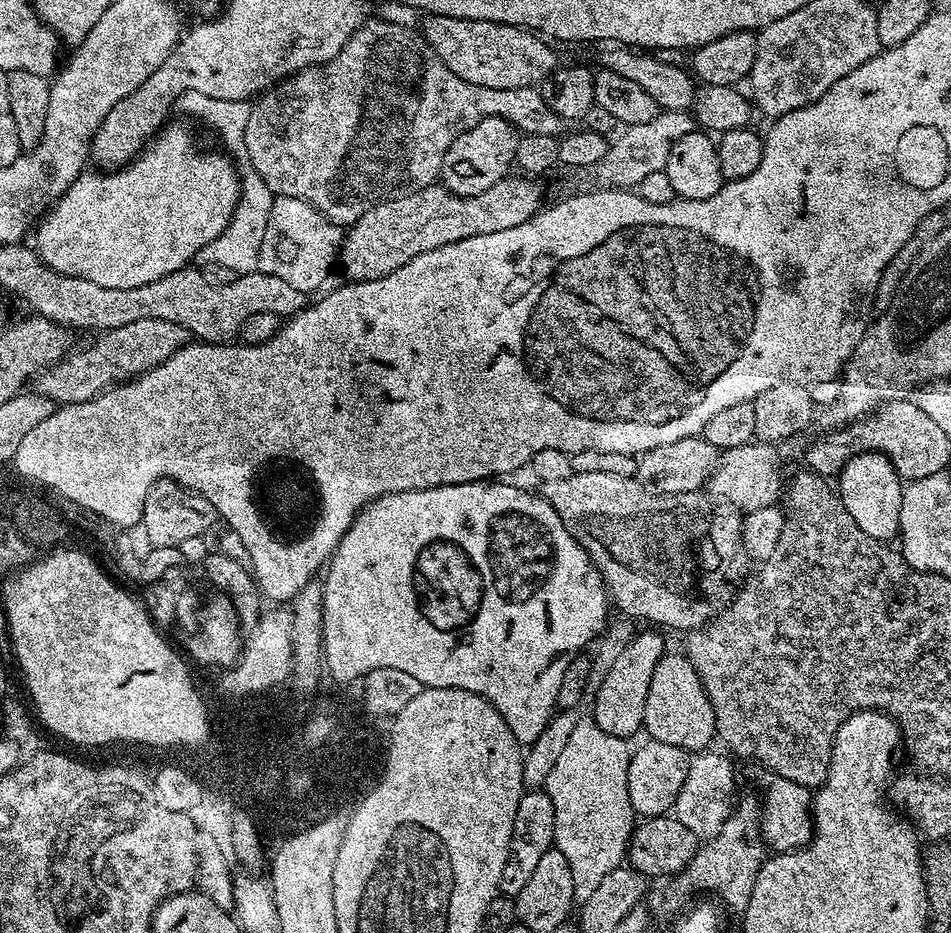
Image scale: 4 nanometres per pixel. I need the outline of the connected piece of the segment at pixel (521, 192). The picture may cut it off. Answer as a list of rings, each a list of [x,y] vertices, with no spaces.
[[[509,174],[494,182],[490,190],[482,190],[482,194],[454,196],[443,184],[437,182],[417,192],[375,204],[343,233],[338,253],[339,267],[344,267],[344,272],[348,275],[345,277],[349,281],[386,278],[386,274],[394,274],[398,266],[406,266],[410,258],[418,258],[418,254],[426,250],[438,250],[438,246],[450,246],[450,242],[462,242],[462,238],[478,238],[478,234],[498,234],[498,230],[522,226],[522,222],[534,218],[534,214],[545,203],[544,188],[540,183],[539,179],[529,178],[524,174]]]

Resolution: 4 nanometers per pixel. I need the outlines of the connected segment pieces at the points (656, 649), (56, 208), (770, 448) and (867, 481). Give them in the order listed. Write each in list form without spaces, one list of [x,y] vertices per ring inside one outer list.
[[[637,631],[633,635],[626,650],[618,654],[614,666],[606,670],[606,678],[602,678],[602,686],[594,690],[596,701],[592,704],[590,720],[598,726],[598,730],[606,730],[606,734],[631,738],[636,731],[639,733],[644,727],[646,690],[649,689],[654,666],[658,666],[658,662],[666,654],[664,640],[656,633],[659,631],[648,631],[652,632]]]
[[[165,123],[131,164],[115,170],[81,172],[62,199],[48,209],[34,232],[34,247],[46,266],[118,290],[146,286],[174,270],[189,267],[196,252],[226,230],[240,196],[240,177],[232,157],[220,150],[200,152],[191,130],[172,123]]]
[[[753,442],[721,452],[720,464],[707,482],[707,491],[717,501],[726,503],[741,513],[773,507],[786,488],[784,456],[780,451],[777,445]]]
[[[859,452],[856,456],[852,456],[841,469],[838,483],[840,483],[840,488],[838,484],[838,495],[842,506],[846,510],[846,514],[850,514],[850,518],[854,518],[854,522],[858,524],[858,530],[862,530],[862,534],[870,534],[870,538],[885,542],[897,539],[900,531],[900,507],[902,506],[904,484],[892,463],[882,453]]]

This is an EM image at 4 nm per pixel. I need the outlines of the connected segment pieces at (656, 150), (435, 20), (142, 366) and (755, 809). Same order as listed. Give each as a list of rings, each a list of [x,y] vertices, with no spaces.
[[[660,110],[654,118],[650,118],[650,122],[627,125],[615,137],[614,142],[609,143],[606,158],[602,158],[602,162],[596,164],[594,175],[600,183],[597,185],[607,186],[612,190],[635,189],[636,184],[642,182],[642,178],[646,178],[646,174],[662,172],[674,142],[678,142],[678,138],[686,134],[697,131],[697,128],[696,117],[691,111],[665,112]]]
[[[430,14],[423,20],[424,41],[458,78],[466,78],[466,82],[474,82],[474,86],[490,86],[490,90],[534,88],[558,67],[553,45],[529,29],[482,19],[451,18],[450,15]]]
[[[141,318],[139,322],[130,322],[109,332],[101,332],[93,340],[96,340],[93,344],[88,344],[85,348],[77,347],[52,367],[45,368],[35,377],[35,391],[60,406],[81,404],[92,400],[101,392],[107,392],[115,385],[131,381],[154,366],[164,364],[166,358],[189,343],[190,337],[185,328],[174,322]]]
[[[755,795],[748,796],[744,801],[737,803],[732,809],[730,818],[709,840],[703,841],[697,847],[694,858],[678,876],[672,878],[676,882],[676,892],[684,892],[684,888],[697,888],[700,894],[711,894],[721,901],[725,909],[731,910],[735,904],[748,904],[750,894],[754,890],[754,878],[766,859],[766,845],[763,836],[760,835],[760,813],[762,805]]]

